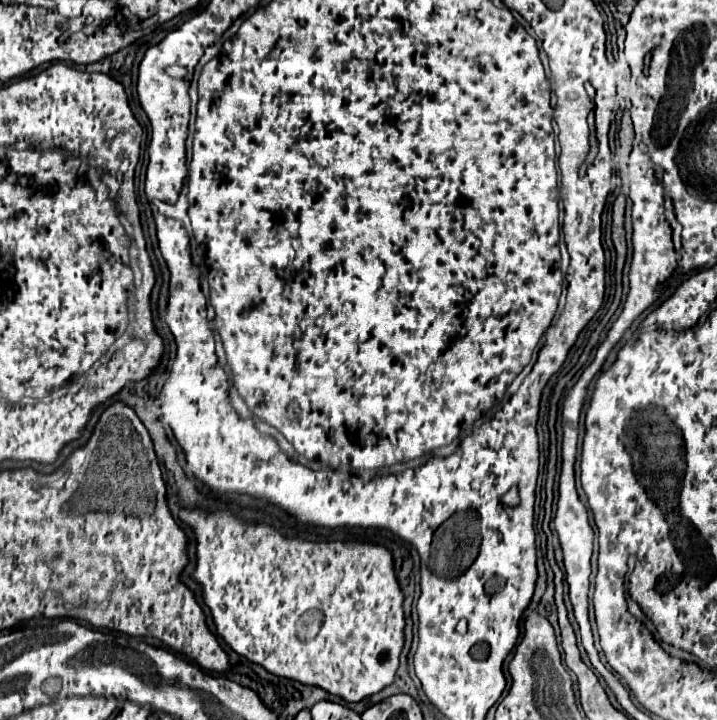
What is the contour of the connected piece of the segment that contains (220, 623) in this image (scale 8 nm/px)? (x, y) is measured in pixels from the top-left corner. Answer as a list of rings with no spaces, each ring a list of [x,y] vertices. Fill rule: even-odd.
[[[185,508],[179,512],[179,520],[185,522],[193,530],[195,540],[197,540],[197,564],[195,564],[195,570],[191,572],[191,578],[201,586],[201,596],[203,596],[203,602],[211,610],[217,634],[225,640],[225,644],[233,652],[237,652],[239,656],[247,658],[253,664],[263,666],[267,672],[271,672],[275,676],[289,678],[289,680],[305,684],[305,686],[323,688],[325,692],[339,696],[345,702],[359,702],[363,698],[369,698],[393,682],[397,666],[399,666],[399,654],[401,654],[403,644],[405,644],[405,634],[403,634],[405,614],[403,614],[403,592],[401,592],[399,580],[395,576],[393,556],[385,546],[361,544],[361,542],[312,542],[301,538],[287,538],[269,524],[249,524],[245,520],[239,520],[235,514],[231,514],[227,510],[207,512],[201,508]],[[313,608],[323,612],[323,626],[315,638],[311,638],[309,642],[307,640],[301,642],[297,638],[297,620],[301,618],[303,612],[313,610]]]

